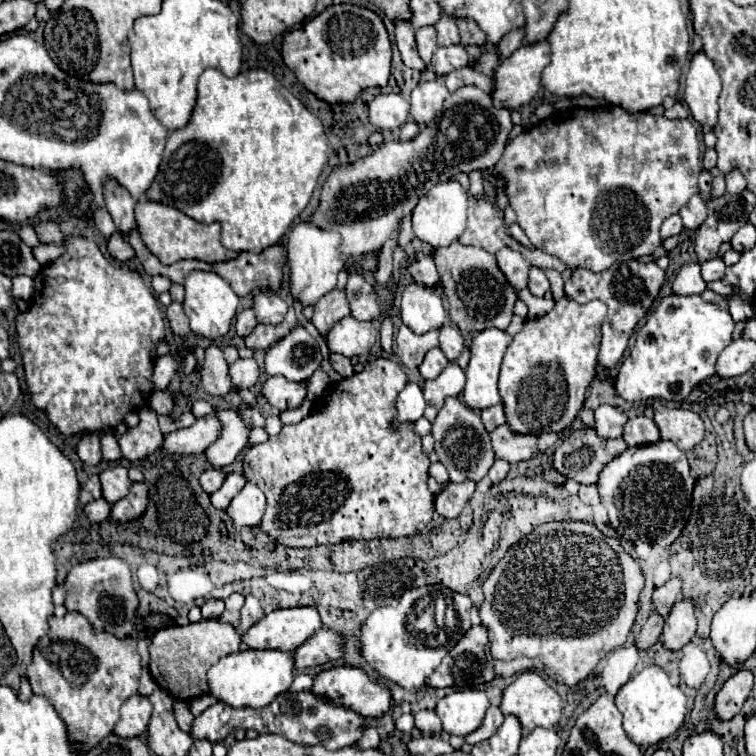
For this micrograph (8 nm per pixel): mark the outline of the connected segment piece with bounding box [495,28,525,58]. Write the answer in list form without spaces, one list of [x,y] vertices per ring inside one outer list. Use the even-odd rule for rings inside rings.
[[[523,28],[513,30],[511,34],[507,34],[507,36],[499,42],[499,46],[495,46],[499,58],[507,58],[507,56],[511,56],[511,54],[523,44],[523,36],[525,36],[525,30],[523,30]]]

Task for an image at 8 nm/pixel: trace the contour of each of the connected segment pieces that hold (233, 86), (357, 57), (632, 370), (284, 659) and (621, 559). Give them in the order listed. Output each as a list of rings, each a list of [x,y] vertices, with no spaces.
[[[209,68],[199,78],[199,96],[189,124],[169,134],[159,174],[147,198],[173,204],[203,224],[223,224],[223,246],[235,252],[261,252],[281,240],[293,218],[307,206],[327,162],[327,136],[321,120],[271,72],[255,68],[235,78]]]
[[[333,4],[325,8],[319,16],[307,20],[303,26],[287,32],[281,40],[281,56],[283,62],[293,70],[297,80],[317,98],[329,104],[351,104],[365,88],[383,88],[387,84],[391,68],[391,42],[381,18],[375,12],[351,4]]]
[[[665,296],[647,316],[647,322],[637,330],[635,346],[623,360],[615,390],[627,402],[663,398],[681,402],[689,392],[715,374],[715,362],[721,350],[733,340],[733,318],[727,310],[701,300],[701,296]]]
[[[239,650],[235,654],[229,654],[221,658],[217,664],[213,664],[207,672],[209,680],[209,694],[235,708],[263,708],[271,704],[277,694],[287,692],[295,676],[293,658],[289,652],[281,650]]]
[[[551,522],[551,524],[543,524],[541,528],[535,528],[529,536],[525,536],[525,540],[521,540],[519,544],[509,548],[509,552],[503,556],[503,560],[495,566],[495,570],[489,574],[489,578],[483,584],[485,602],[479,608],[479,616],[481,616],[481,624],[489,630],[489,648],[491,648],[491,656],[495,660],[493,664],[495,674],[497,676],[513,676],[513,674],[525,672],[525,670],[543,670],[543,672],[547,672],[547,676],[551,680],[555,680],[559,684],[567,684],[567,686],[575,686],[577,682],[585,680],[593,672],[593,668],[597,666],[601,656],[605,656],[611,650],[625,644],[627,634],[629,634],[629,630],[635,622],[635,616],[637,616],[637,600],[639,600],[639,592],[643,590],[643,582],[645,582],[643,570],[621,548],[619,540],[603,536],[593,524],[585,524],[585,522]]]

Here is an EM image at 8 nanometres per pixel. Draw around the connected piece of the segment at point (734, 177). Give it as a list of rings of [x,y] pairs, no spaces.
[[[725,174],[725,182],[727,182],[727,192],[731,194],[737,194],[747,188],[747,180],[743,174]]]

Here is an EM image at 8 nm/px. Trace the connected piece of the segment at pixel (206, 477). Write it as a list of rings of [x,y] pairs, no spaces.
[[[209,468],[209,470],[205,470],[205,472],[201,474],[199,484],[201,484],[201,488],[203,488],[207,494],[213,494],[215,490],[221,488],[223,480],[225,480],[225,474],[223,474],[219,468]]]

